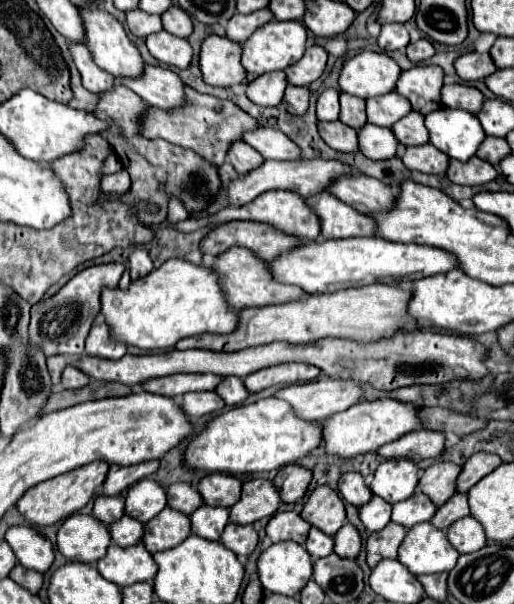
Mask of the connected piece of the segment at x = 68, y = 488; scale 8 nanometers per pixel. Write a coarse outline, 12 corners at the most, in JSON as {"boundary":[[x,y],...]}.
{"boundary":[[92,461],[28,489],[16,503],[38,527],[82,509],[108,465]]}

